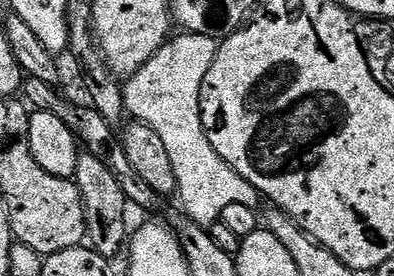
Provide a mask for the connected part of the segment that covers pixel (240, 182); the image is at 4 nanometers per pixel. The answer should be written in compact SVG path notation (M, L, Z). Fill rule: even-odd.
M183 32L167 40L165 46L161 47L140 70L129 76L123 84L125 112L135 121L143 123L154 129L160 136L160 140L166 148L172 171L176 175L178 198L184 207L183 214L203 228L215 226L221 215L230 205L246 205L257 208L262 198L250 182L244 181L238 173L224 162L215 149L212 148L206 134L203 131L202 114L200 113L200 93L204 83L204 77L212 67L212 61L218 52L219 42L203 34L194 32Z

